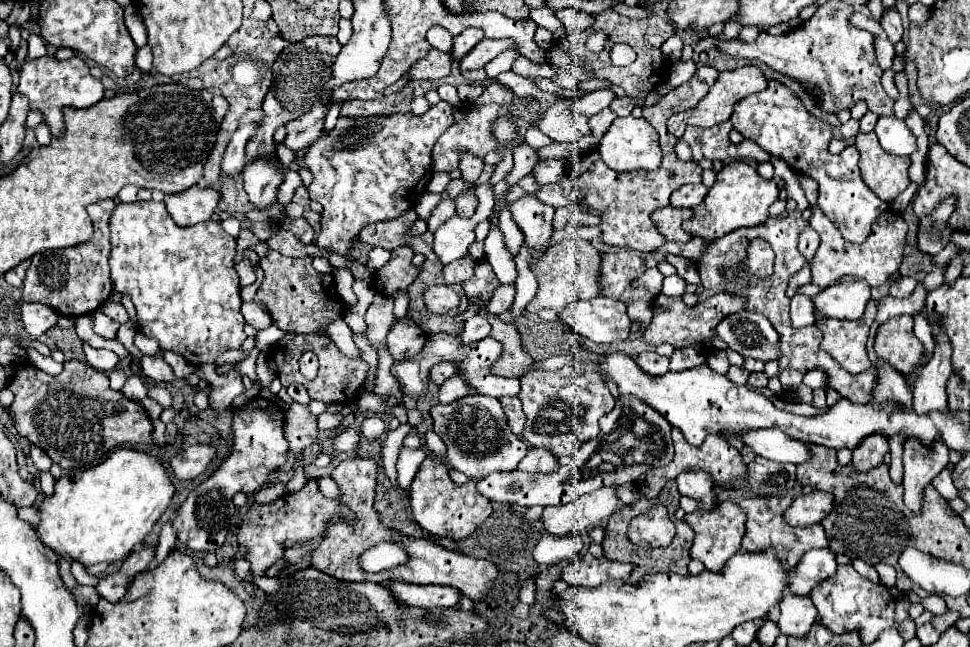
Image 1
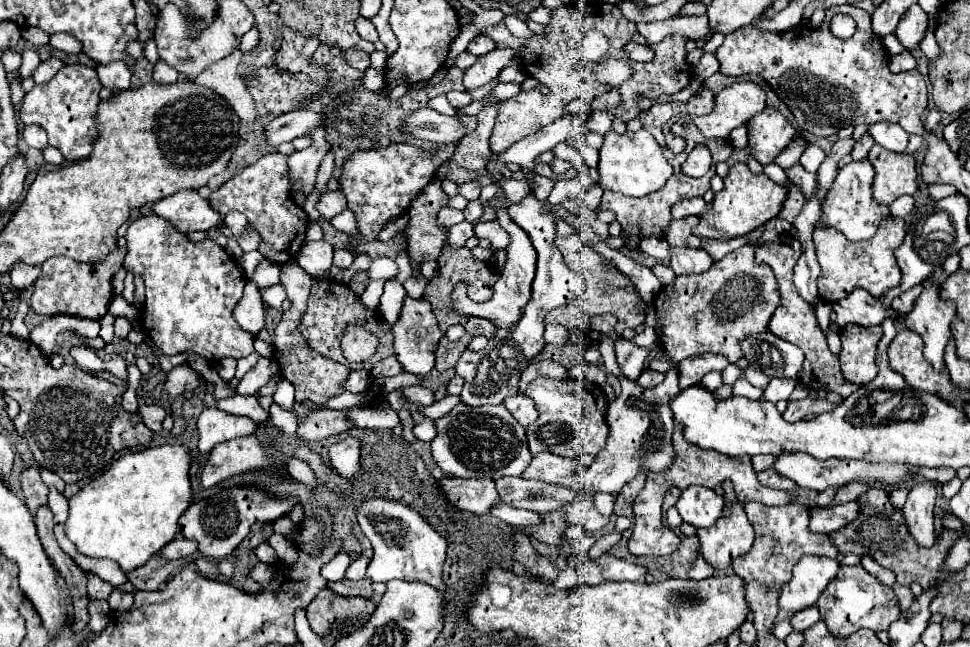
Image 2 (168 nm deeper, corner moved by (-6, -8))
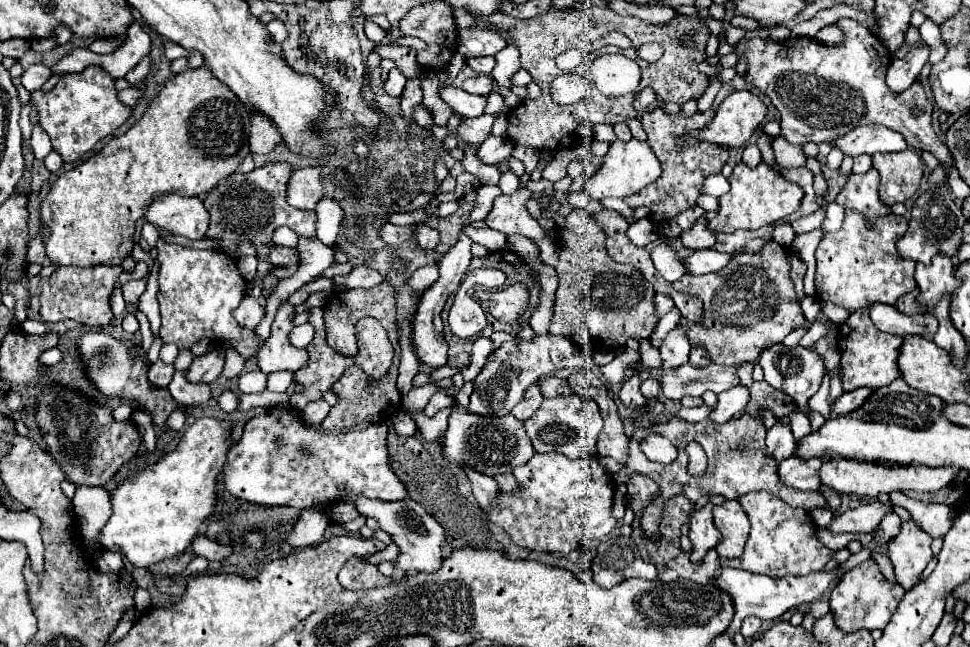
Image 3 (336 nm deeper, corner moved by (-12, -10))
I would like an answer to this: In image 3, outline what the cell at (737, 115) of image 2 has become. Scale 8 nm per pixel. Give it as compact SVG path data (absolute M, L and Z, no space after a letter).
M732 92L716 110L714 120L698 132L700 140L722 148L738 148L750 140L766 116L764 102L752 92Z

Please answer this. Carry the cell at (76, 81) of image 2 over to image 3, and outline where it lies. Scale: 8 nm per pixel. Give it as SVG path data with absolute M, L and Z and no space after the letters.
M94 64L78 74L64 74L48 94L36 90L32 94L32 102L38 106L40 126L48 132L52 148L68 164L82 158L96 146L98 140L110 136L132 116L132 108L118 100L114 78L104 68Z

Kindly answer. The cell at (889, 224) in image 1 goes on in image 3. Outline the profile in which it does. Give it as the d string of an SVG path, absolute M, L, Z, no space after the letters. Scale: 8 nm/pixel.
M846 212L844 224L838 232L824 236L816 250L816 294L820 300L830 300L848 308L850 312L868 308L870 304L890 304L916 288L914 262L900 256L896 242L906 232L908 220L904 216L886 214L874 222L874 228L866 228L866 220L858 212Z

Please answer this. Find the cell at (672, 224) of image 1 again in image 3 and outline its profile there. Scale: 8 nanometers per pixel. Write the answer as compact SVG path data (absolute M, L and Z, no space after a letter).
M704 214L690 230L682 232L680 238L682 238L684 248L688 248L688 250L702 250L702 248L712 248L714 246L716 236L714 236L714 232L710 232L706 228L708 218L710 218L710 214Z

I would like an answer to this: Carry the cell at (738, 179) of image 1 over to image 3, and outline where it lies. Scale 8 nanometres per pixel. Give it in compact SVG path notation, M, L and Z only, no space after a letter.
M744 162L734 166L730 176L730 192L720 196L720 208L716 216L710 220L708 228L712 232L734 232L734 230L756 230L762 226L776 224L778 220L794 214L802 202L802 188L796 182L786 180L780 172L770 168L768 164L760 162L756 168L748 168Z

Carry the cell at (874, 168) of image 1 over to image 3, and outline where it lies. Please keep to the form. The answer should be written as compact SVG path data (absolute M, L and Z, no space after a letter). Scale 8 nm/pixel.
M902 150L894 154L874 154L874 168L880 172L880 200L888 206L896 202L906 202L918 192L924 162L914 150Z

